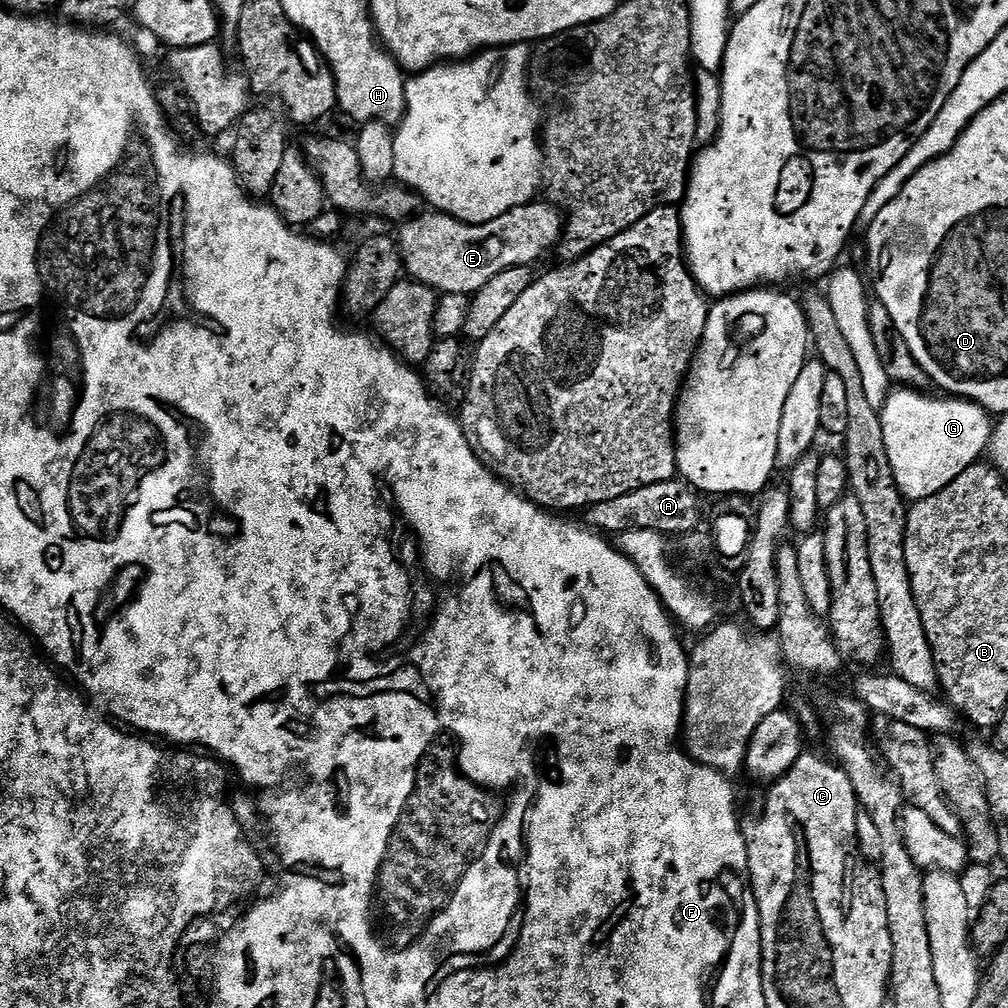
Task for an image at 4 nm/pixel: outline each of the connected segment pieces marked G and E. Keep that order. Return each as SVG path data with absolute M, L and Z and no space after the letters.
M901 387L889 395L883 408L879 409L882 422L882 438L886 442L886 458L890 458L890 470L894 470L894 478L900 493L905 501L915 502L925 500L938 494L958 474L962 474L972 464L981 459L980 456L989 451L994 431L994 420L988 411L971 400L959 398L944 398L939 400L936 396L924 396L923 391Z
M548 202L540 203L523 204L485 224L467 224L435 210L413 216L398 235L404 272L419 284L435 288L437 293L471 297L494 274L535 265L535 260L542 259L561 243L566 232L561 209Z

